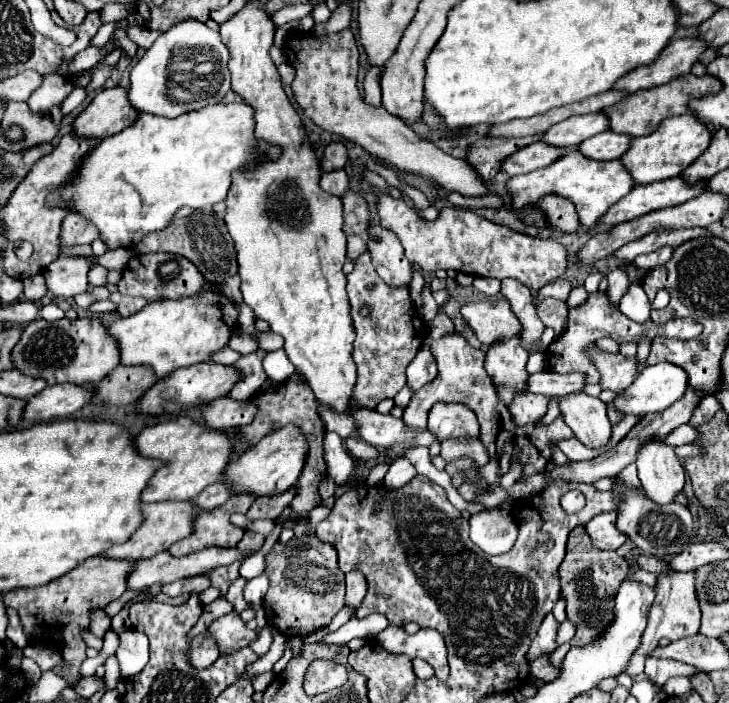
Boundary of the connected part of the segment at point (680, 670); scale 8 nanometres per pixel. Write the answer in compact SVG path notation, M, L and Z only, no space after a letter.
M650 656L646 662L646 670L644 670L652 682L656 682L658 686L664 686L664 682L672 676L690 676L696 674L696 668L676 662L676 660L668 660L668 658L654 658Z

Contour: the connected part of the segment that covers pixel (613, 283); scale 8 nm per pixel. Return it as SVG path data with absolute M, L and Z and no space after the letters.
M618 268L608 274L608 282L610 282L610 286L608 286L608 296L612 298L612 302L618 304L620 298L622 298L622 294L628 290L630 282L628 282L626 274L624 274L622 270L618 270Z

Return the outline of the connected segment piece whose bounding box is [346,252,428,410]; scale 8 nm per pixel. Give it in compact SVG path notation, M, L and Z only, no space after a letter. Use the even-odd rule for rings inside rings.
M368 252L354 260L354 272L348 274L348 298L350 298L350 316L356 330L352 358L356 362L356 386L352 390L352 404L374 410L376 404L384 398L394 398L398 390L406 384L406 368L416 356L418 348L428 334L424 322L416 308L410 302L406 286L388 286L376 274ZM360 306L372 306L372 318L362 318L358 314Z

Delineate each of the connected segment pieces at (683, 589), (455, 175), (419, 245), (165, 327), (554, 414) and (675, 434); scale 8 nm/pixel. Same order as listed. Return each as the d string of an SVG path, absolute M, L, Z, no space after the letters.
M644 554L638 556L636 562L642 570L656 574L656 588L654 588L656 598L654 598L654 604L648 612L648 626L642 634L640 646L632 654L632 658L624 670L624 674L628 674L630 678L636 678L644 670L644 660L654 652L660 638L680 640L680 638L696 634L700 628L700 614L702 614L698 598L696 598L696 572L694 570L692 572L676 572L668 566L668 562L658 560L654 556L644 556Z
M350 30L338 32L334 36L292 36L288 44L290 48L284 48L284 54L296 68L296 78L292 82L296 102L320 128L352 140L374 158L380 158L398 170L430 178L448 192L458 192L466 198L480 198L490 194L486 182L466 160L442 152L432 140L416 134L400 118L392 116L384 108L368 106L360 98L356 88L358 42Z
M380 194L376 200L376 212L380 216L380 224L400 238L406 258L424 272L456 270L470 276L492 276L500 280L516 278L528 288L540 290L544 284L560 278L568 264L562 244L518 234L464 208L442 208L436 222L424 222L406 206L404 200L394 200L390 194Z
M210 290L180 300L156 300L146 304L140 312L112 322L108 332L120 342L120 364L152 366L158 378L166 378L178 368L212 360L216 352L228 346L236 326L236 306L222 292Z
M554 397L550 399L547 412L541 420L542 425L548 425L552 423L560 415L558 408L558 398L559 397Z
M683 424L672 430L672 434L666 436L666 442L670 446L682 446L682 444L692 444L699 436L700 433L697 428L693 428L689 424Z

